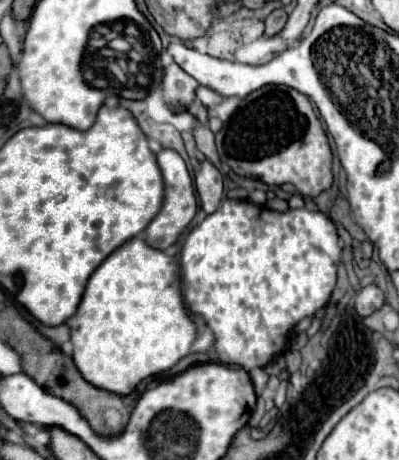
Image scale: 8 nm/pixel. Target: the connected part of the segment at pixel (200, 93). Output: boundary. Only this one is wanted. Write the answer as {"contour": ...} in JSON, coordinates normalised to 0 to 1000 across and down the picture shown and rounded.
{"contour":[[[499,187],[499,191],[494,191],[494,213],[499,213],[514,230],[529,230],[529,226],[544,230],[544,226],[554,226],[554,217],[559,217],[544,200],[534,200],[529,191],[514,191],[514,187]]]}

